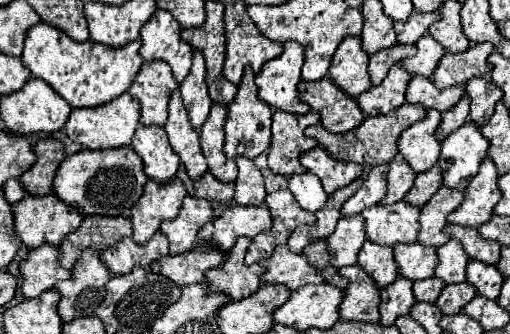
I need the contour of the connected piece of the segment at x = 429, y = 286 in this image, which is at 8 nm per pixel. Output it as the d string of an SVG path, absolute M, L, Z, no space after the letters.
M427 278L427 280L417 280L413 282L413 294L419 302L435 302L443 290L445 282L437 280L437 278Z

